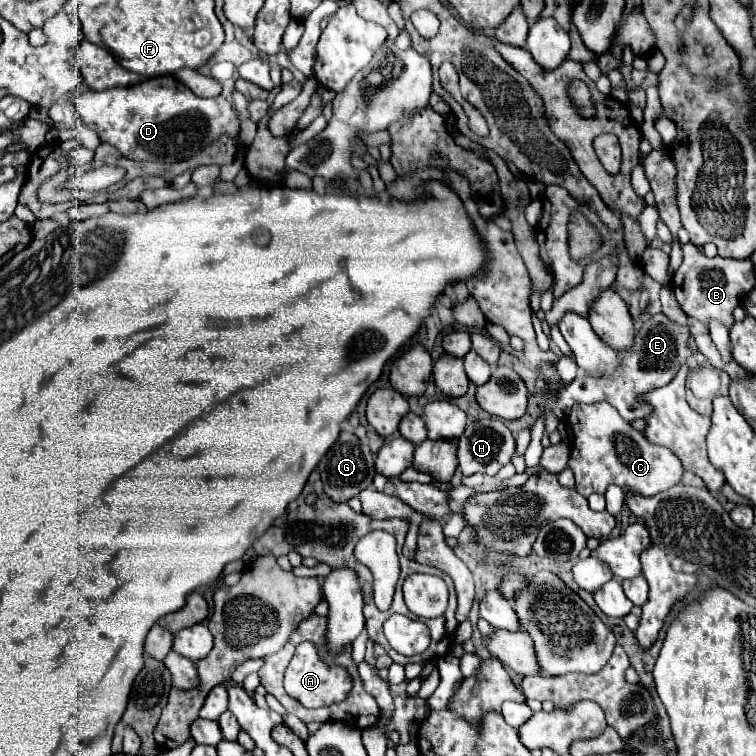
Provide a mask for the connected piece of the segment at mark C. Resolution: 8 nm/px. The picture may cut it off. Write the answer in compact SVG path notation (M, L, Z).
M608 402L576 404L568 412L568 424L572 428L572 448L568 468L576 478L576 492L582 496L606 494L610 484L616 484L624 494L656 496L682 480L684 468L668 448L652 446L642 432L636 432L628 422L620 418L616 408Z

